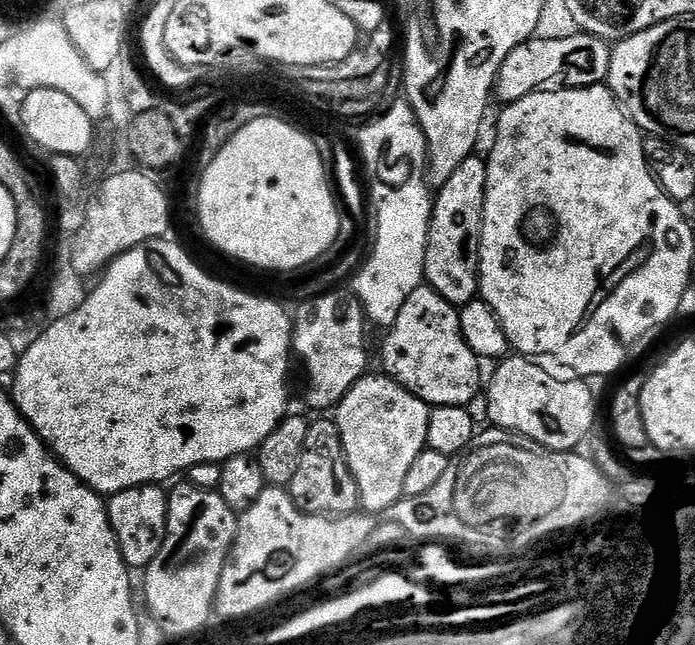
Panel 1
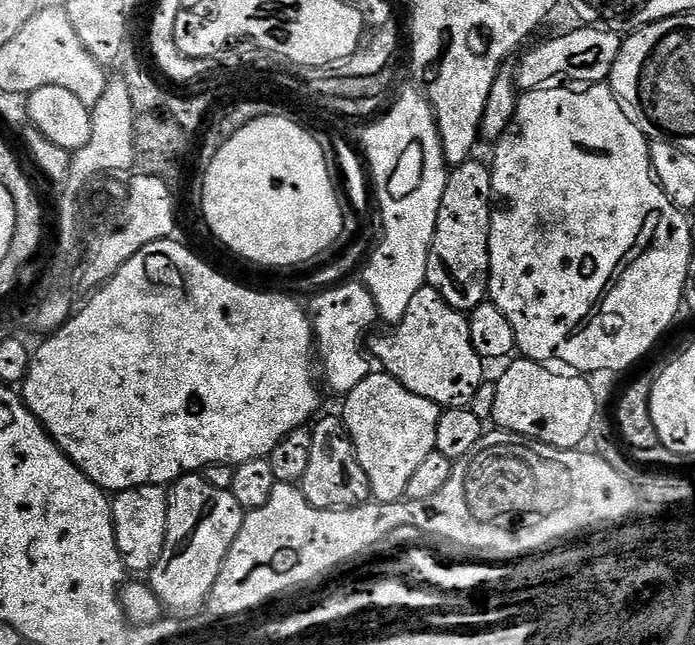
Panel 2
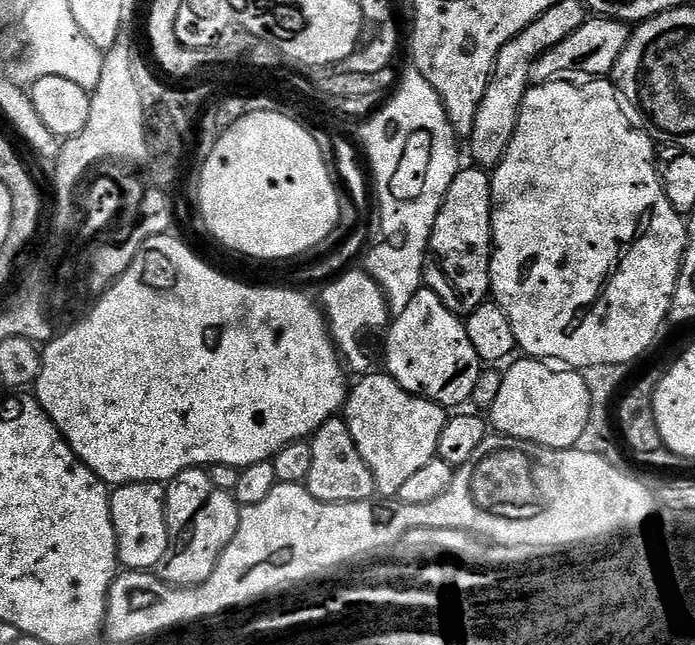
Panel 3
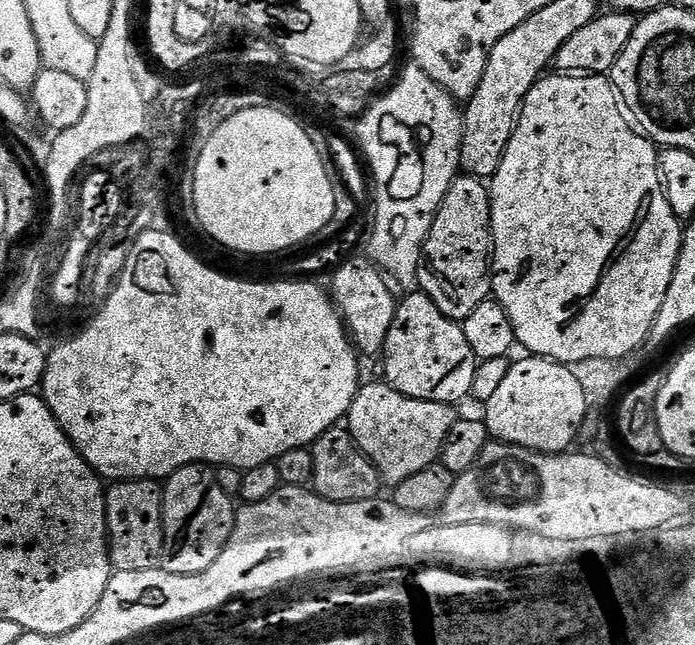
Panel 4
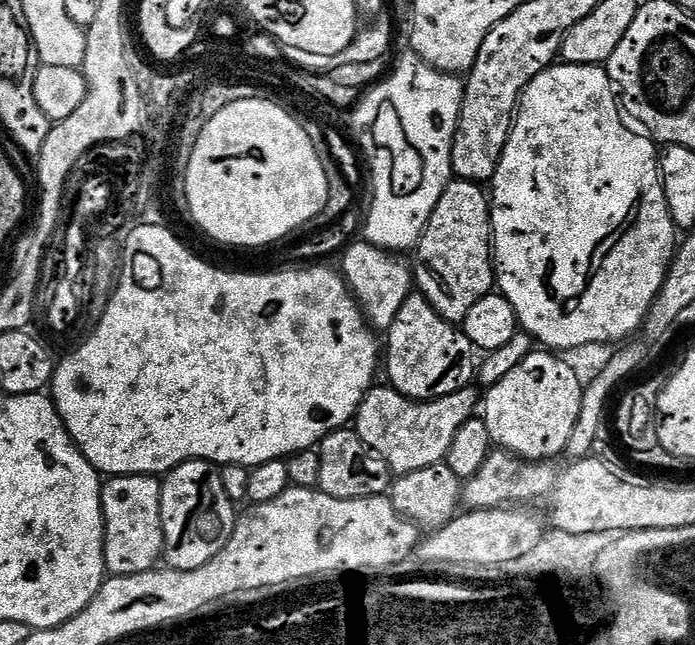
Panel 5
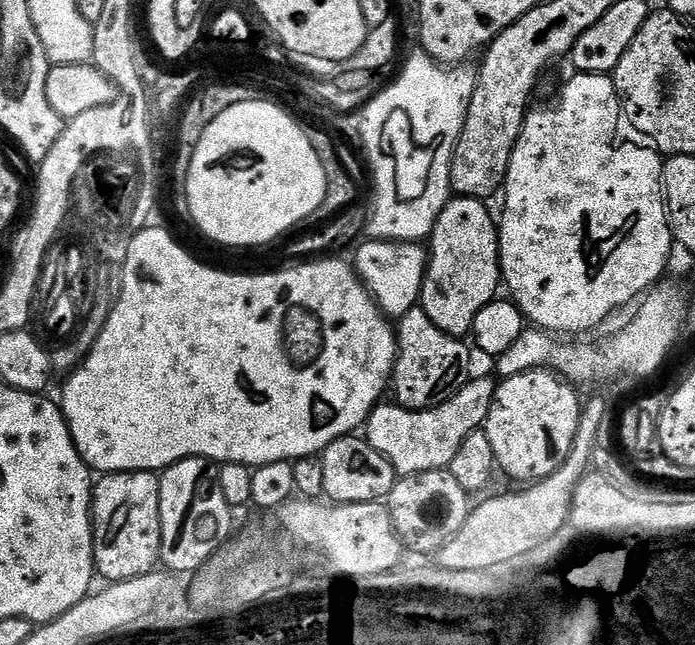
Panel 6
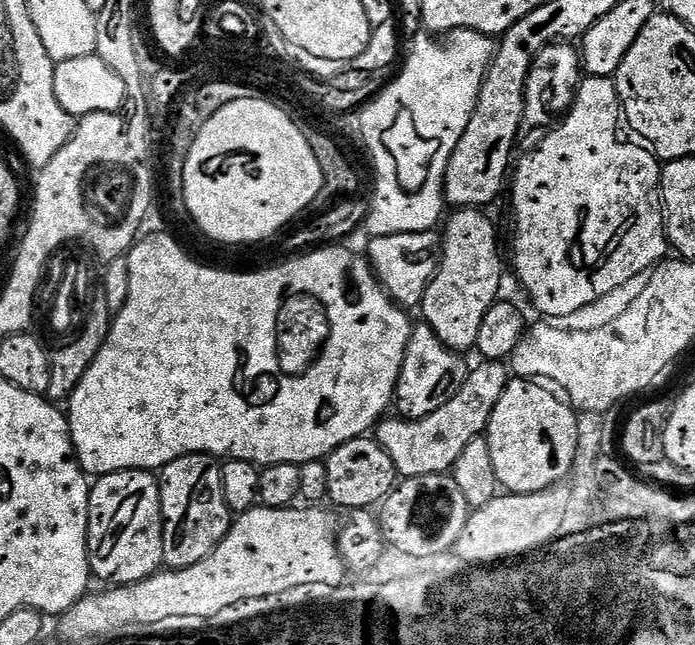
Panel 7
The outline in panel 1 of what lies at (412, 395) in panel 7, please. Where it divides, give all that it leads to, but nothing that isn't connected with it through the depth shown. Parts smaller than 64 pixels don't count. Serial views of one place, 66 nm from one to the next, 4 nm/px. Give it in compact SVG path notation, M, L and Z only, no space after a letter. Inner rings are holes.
M422 286L406 298L402 310L398 310L398 322L387 329L384 340L384 368L383 371L392 379L410 390L418 398L425 400L429 406L441 408L442 406L465 407L475 396L481 395L482 380L480 384L480 367L482 361L479 356L470 350L466 338L462 334L460 314L457 305L446 302L442 294L438 294L433 288Z

